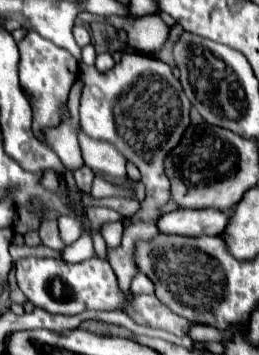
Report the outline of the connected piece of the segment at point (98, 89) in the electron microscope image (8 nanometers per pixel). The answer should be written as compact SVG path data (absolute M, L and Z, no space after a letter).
M134 52L122 54L122 60L104 74L94 66L82 64L80 78L84 80L80 130L94 140L114 144L116 150L140 170L148 198L142 202L142 210L134 218L158 218L158 208L170 200L170 180L164 172L166 154L178 146L186 126L190 126L192 102L186 98L180 80L174 78L168 64Z

